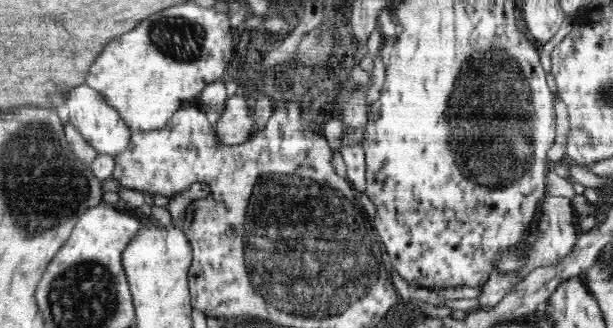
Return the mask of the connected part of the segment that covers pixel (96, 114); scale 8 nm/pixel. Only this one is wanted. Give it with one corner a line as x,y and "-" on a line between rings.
84,82
69,90
65,103
69,108
69,122
78,129
78,132
100,156
107,154
115,157
128,148
131,139
130,127
125,120
122,120
120,113
113,106
106,104
99,92

